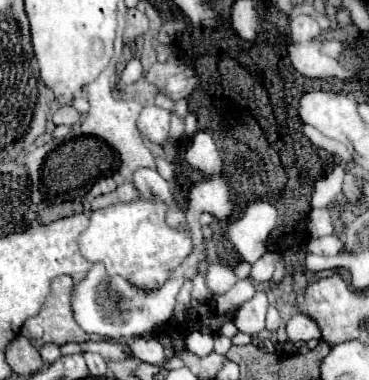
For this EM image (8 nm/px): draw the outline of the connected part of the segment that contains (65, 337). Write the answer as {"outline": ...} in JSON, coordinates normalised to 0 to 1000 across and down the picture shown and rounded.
{"outline":[[[165,724],[144,734],[133,782],[122,787],[122,803],[95,834],[79,834],[62,861],[57,882],[79,892],[89,913],[117,913],[122,903],[171,908],[182,897],[263,897],[274,887],[236,882],[198,839],[187,776],[192,776],[198,734],[187,724]]]}

